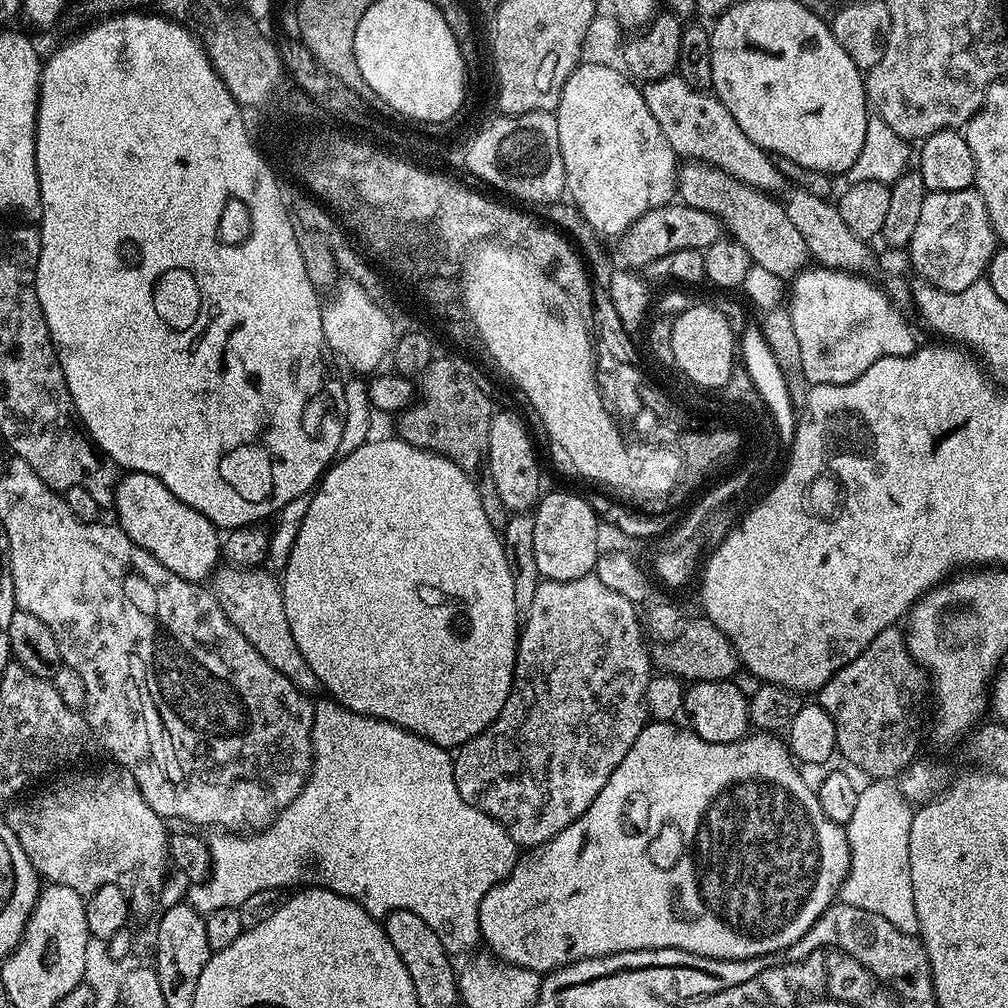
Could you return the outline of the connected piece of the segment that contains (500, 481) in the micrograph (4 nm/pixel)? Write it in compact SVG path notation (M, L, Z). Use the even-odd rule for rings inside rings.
M497 411L493 415L486 472L494 478L494 486L498 486L498 498L506 502L509 513L528 514L540 503L542 487L540 488L540 464L536 461L536 448L532 445L531 434L512 412Z

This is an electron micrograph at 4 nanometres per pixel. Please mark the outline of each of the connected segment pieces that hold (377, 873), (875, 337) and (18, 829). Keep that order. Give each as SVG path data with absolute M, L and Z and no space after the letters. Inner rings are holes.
M323 698L324 700L316 700L314 704L314 711L312 713L312 773L305 780L302 790L296 798L288 806L286 806L282 811L276 815L276 821L272 823L269 828L261 828L259 832L253 832L251 834L237 834L232 830L220 830L215 833L216 837L211 837L208 840L208 849L212 855L212 870L209 872L208 877L199 882L193 883L188 889L187 893L187 903L191 904L192 909L201 914L207 914L213 912L214 910L222 910L223 908L239 908L242 902L246 902L246 898L250 898L250 894L258 894L258 890L270 890L271 888L278 888L281 890L291 889L293 886L291 884L296 884L299 880L304 880L308 876L308 867L311 866L314 871L316 871L316 876L321 885L330 889L334 894L339 896L345 896L350 898L354 902L361 904L371 916L380 918L385 914L390 912L397 912L398 910L410 910L418 918L422 918L422 922L426 922L426 926L430 926L430 930L434 930L434 934L438 934L438 942L442 942L444 949L448 951L449 954L456 954L456 952L468 952L471 953L477 943L481 943L482 937L480 935L480 907L482 906L482 898L486 898L486 894L490 891L496 884L501 884L503 880L510 875L514 870L518 859L518 845L510 838L510 834L506 834L506 830L500 823L494 818L490 818L486 814L482 814L482 810L478 810L474 806L470 806L466 802L462 802L462 794L458 794L458 786L454 786L454 770L452 769L452 761L454 759L453 753L446 748L440 748L434 742L430 742L426 738L422 738L418 734L414 734L411 730L406 728L400 728L396 724L391 724L389 720L376 720L374 716L363 716L361 712L352 712L351 709L344 707L343 704L331 699Z
M809 266L791 281L790 311L798 346L802 349L802 370L809 385L854 382L854 378L866 374L866 370L870 370L874 362L887 356L905 355L904 320L900 317L901 309L894 306L887 295L881 289L879 292L868 279L869 277L864 274Z
M108 762L97 772L68 776L50 785L45 792L23 800L9 803L3 815L10 830L14 830L14 838L18 838L22 850L26 850L26 858L30 858L37 876L50 884L70 886L70 890L78 890L81 894L91 894L102 886L118 886L128 895L128 907L133 917L153 915L151 912L157 907L157 896L170 866L170 828L167 828L165 817L159 816L154 806L142 798L142 790L138 790L138 782L134 782L130 770Z

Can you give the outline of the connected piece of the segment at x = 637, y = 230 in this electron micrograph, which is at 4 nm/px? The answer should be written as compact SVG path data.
M669 202L642 214L642 218L634 221L623 236L619 237L618 244L628 263L625 265L644 270L650 262L666 258L666 254L674 254L674 250L703 250L720 239L722 225L718 218L714 218L714 214L706 214L706 210L694 210L694 206Z

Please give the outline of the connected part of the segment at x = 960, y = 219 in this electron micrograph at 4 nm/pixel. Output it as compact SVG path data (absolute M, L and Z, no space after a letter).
M970 187L925 195L922 215L906 255L912 259L912 268L919 279L947 292L957 292L982 279L997 247L998 241L986 214L986 202L982 202L975 187Z

